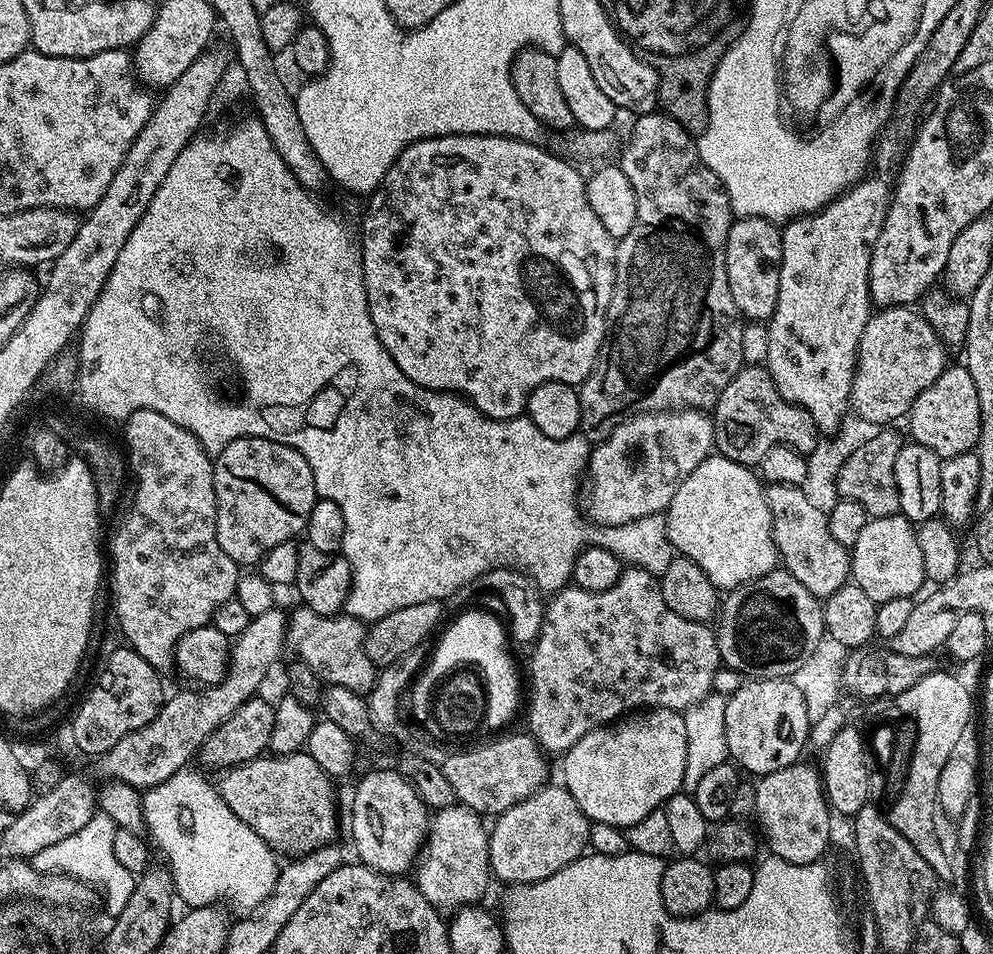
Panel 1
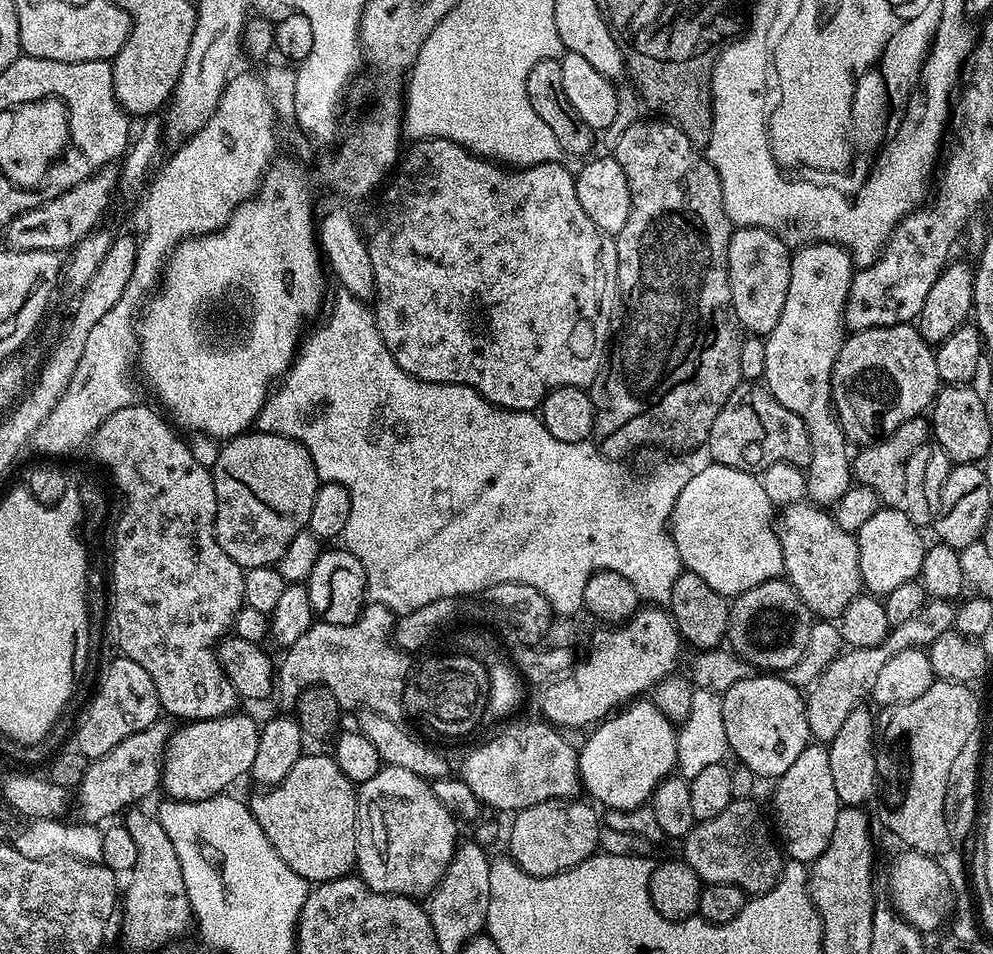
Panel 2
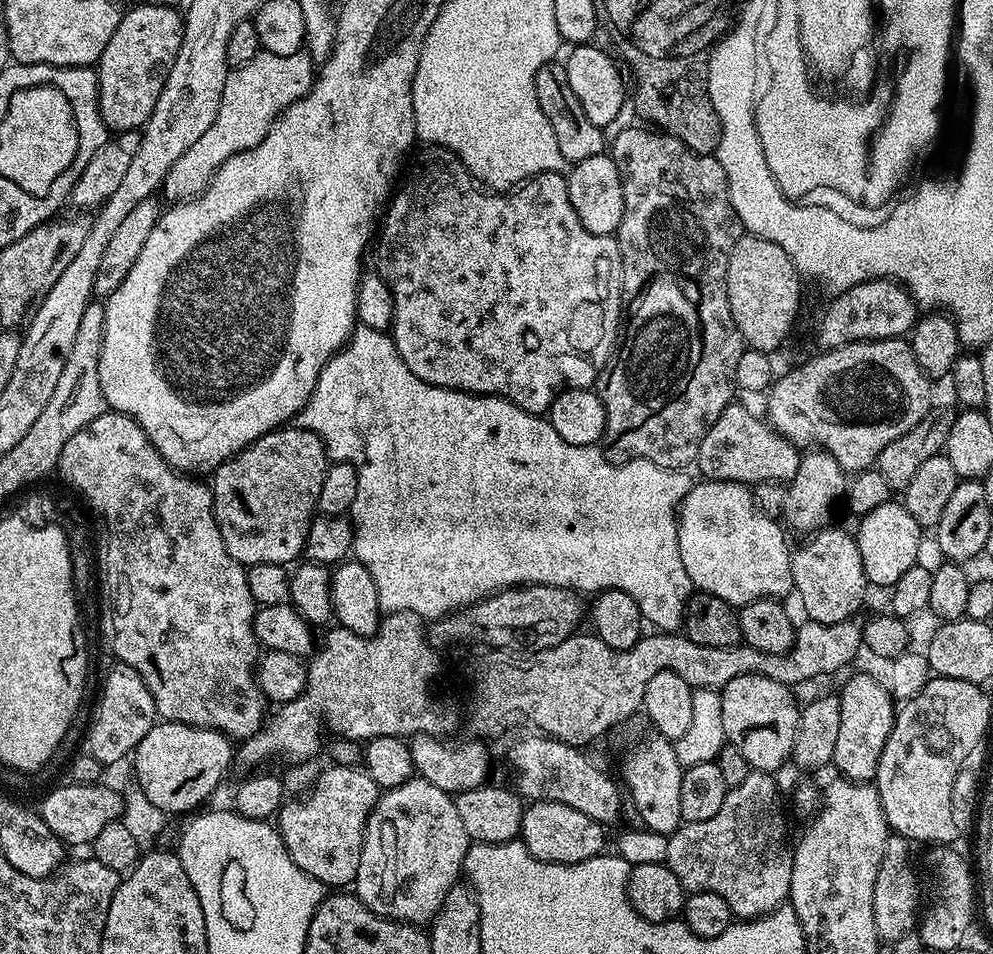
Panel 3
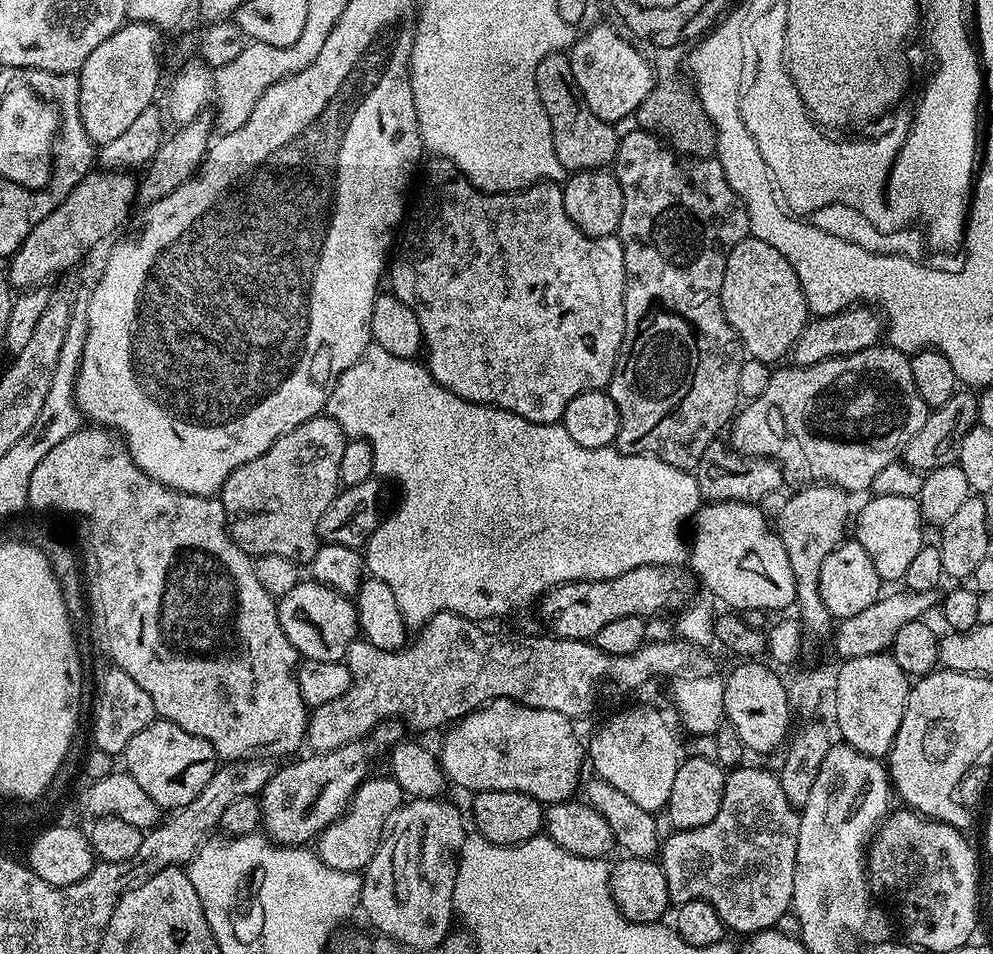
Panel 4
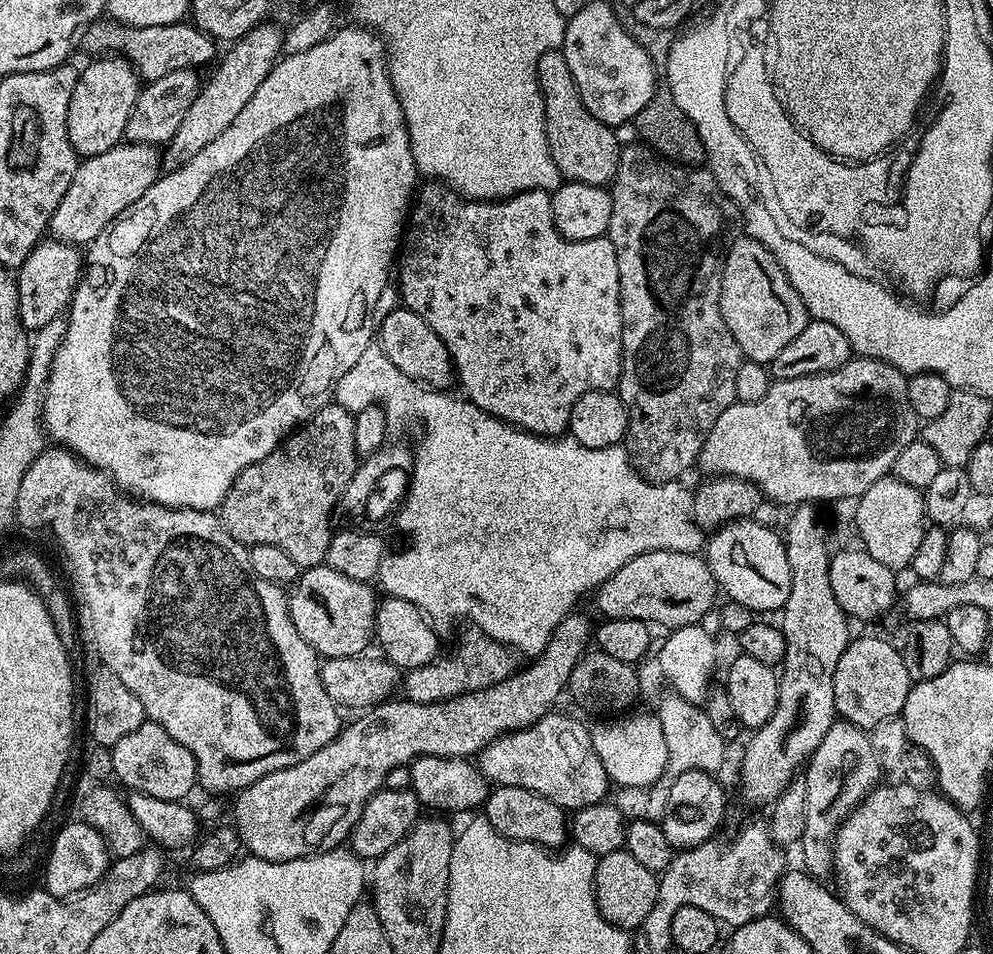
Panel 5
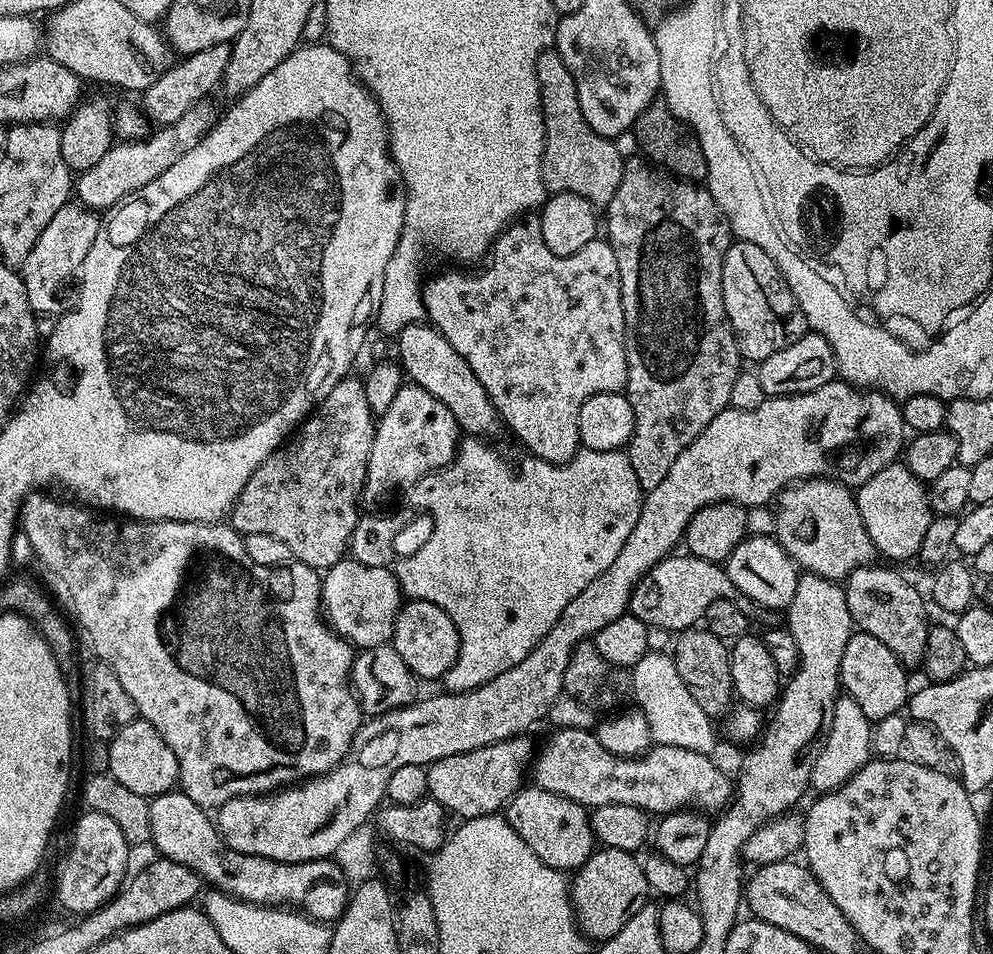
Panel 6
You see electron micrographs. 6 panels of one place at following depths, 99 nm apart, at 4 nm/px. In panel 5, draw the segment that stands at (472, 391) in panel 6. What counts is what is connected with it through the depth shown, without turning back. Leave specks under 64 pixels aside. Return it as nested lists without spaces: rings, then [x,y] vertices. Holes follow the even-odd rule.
[[[403,306],[390,309],[385,314],[384,321],[381,324],[379,321],[378,343],[386,358],[390,358],[390,362],[394,362],[394,366],[398,366],[398,370],[402,370],[406,378],[437,390],[451,389],[451,384],[454,384],[452,359],[442,338],[438,338],[438,334],[434,334],[427,322],[414,314],[414,310]]]

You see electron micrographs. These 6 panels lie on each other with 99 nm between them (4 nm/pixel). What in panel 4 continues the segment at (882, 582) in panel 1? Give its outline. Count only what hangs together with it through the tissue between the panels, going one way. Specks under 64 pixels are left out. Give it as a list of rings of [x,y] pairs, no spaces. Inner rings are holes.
[[[872,496],[860,508],[860,517],[854,520],[854,539],[870,554],[874,570],[878,570],[881,581],[903,581],[911,560],[918,550],[925,547],[924,531],[926,525],[920,516],[920,505],[913,498],[894,498],[893,496]]]

